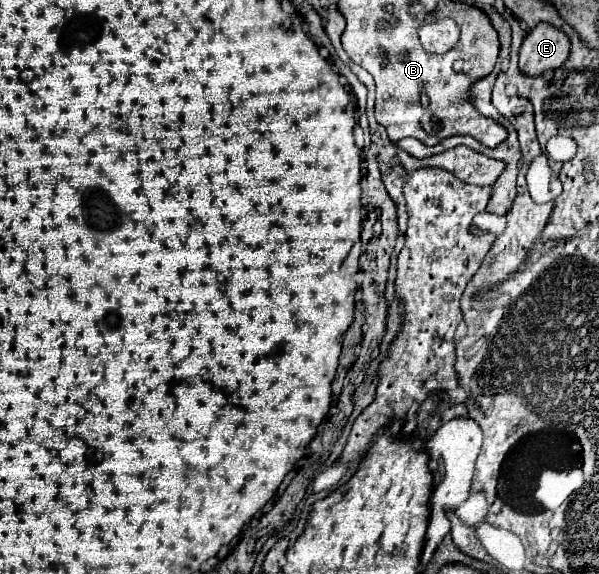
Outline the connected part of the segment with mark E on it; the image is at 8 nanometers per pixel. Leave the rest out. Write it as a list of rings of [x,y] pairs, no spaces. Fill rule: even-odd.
[[[539,23],[525,39],[519,51],[519,69],[529,77],[541,77],[545,71],[559,69],[569,57],[567,35],[547,23]]]

